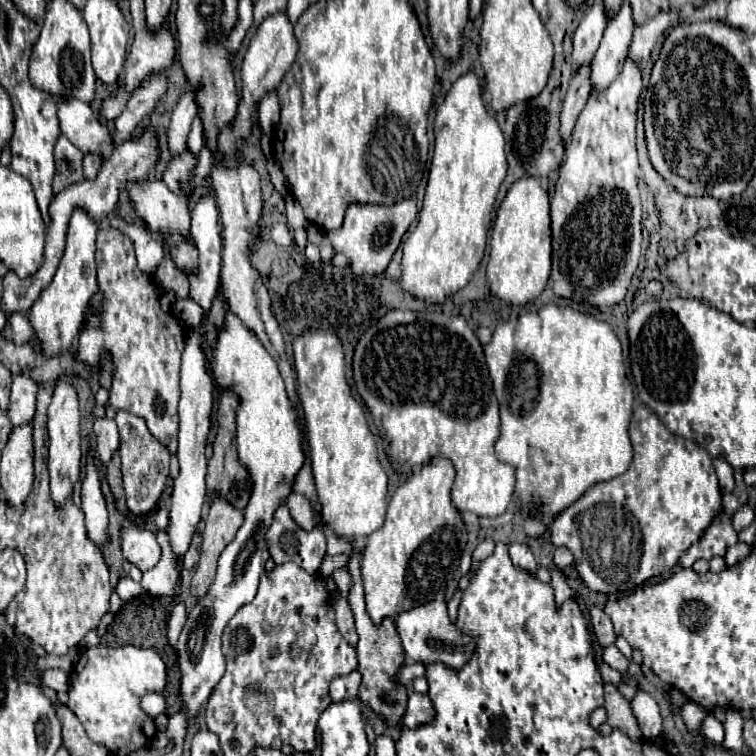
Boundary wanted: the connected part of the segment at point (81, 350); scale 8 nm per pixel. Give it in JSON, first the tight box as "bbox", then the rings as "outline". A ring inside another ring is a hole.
{"bbox":[75,226,187,454],"outline":[[[111,226],[101,228],[97,234],[95,260],[97,260],[97,282],[99,282],[99,292],[103,294],[103,302],[99,312],[91,312],[87,316],[87,322],[79,332],[79,340],[75,342],[75,358],[87,366],[97,366],[101,354],[111,354],[115,372],[113,372],[113,384],[111,384],[111,394],[107,404],[113,410],[127,410],[135,416],[145,418],[151,434],[163,446],[167,446],[171,454],[175,454],[177,432],[179,432],[179,416],[177,416],[179,364],[181,364],[181,354],[185,350],[187,334],[173,312],[161,310],[159,298],[163,292],[157,288],[151,274],[145,274],[137,268],[135,250],[129,236],[125,236],[121,230]]]}

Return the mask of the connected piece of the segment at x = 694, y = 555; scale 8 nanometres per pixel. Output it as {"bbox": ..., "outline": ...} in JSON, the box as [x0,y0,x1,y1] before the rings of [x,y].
{"bbox":[681,514,737,568],"outline":[[[719,514],[719,518],[715,518],[715,522],[707,528],[707,534],[703,534],[703,538],[695,546],[691,546],[687,554],[683,554],[681,566],[691,568],[693,562],[699,558],[711,560],[713,556],[725,556],[727,548],[735,544],[737,544],[737,536],[731,518],[727,514]]]}

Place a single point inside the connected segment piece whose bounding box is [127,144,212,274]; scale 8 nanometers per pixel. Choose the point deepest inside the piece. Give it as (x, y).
(161, 211)

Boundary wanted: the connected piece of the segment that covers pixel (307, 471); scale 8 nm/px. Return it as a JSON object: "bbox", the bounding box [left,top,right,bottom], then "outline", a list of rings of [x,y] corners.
{"bbox":[293,460,317,504],"outline":[[[309,460],[305,462],[303,470],[299,472],[299,478],[295,480],[295,486],[293,486],[295,492],[299,494],[305,494],[311,504],[317,504],[317,494],[315,494],[315,484],[313,484],[313,478],[311,478],[311,468],[309,468]]]}

